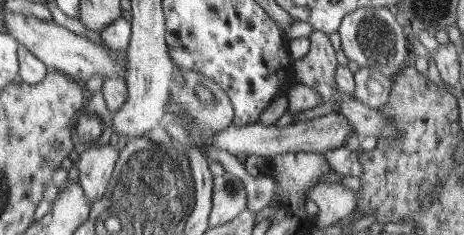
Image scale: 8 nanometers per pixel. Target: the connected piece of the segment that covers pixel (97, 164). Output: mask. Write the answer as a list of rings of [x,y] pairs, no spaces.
[[[97,142],[84,146],[77,162],[78,183],[89,202],[99,200],[109,183],[117,151],[108,143],[99,146]]]

